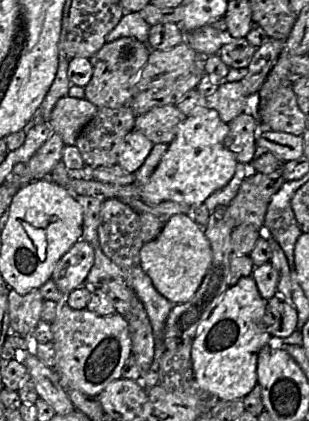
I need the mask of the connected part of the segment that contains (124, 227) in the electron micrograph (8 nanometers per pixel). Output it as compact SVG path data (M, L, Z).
M119 199L104 200L99 214L99 245L122 268L139 265L141 238L139 214Z

